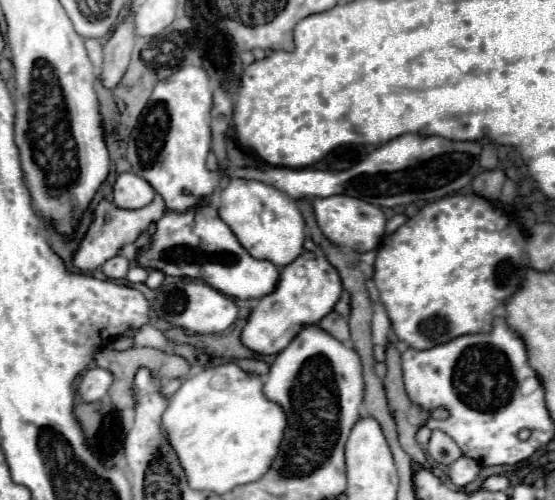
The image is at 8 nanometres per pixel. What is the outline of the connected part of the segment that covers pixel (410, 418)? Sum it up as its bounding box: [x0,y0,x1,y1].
[385,345,427,463]

